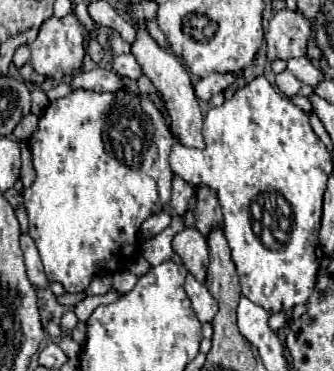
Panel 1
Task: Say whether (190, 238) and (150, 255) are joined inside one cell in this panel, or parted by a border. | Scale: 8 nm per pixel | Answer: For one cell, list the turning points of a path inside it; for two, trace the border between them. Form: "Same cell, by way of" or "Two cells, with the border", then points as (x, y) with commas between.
Two cells, with the border (175, 252), (172, 247), (172, 241), (174, 240), (174, 237), (178, 233), (180, 233), (180, 231), (183, 231), (185, 229), (185, 227)

